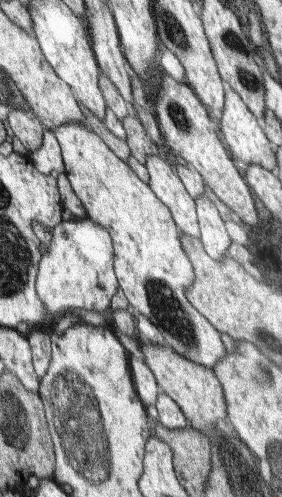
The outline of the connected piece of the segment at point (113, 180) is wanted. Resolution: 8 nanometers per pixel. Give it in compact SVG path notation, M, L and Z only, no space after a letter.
M87 120L72 122L72 124L54 128L52 131L61 148L68 181L76 196L81 200L87 218L98 222L98 226L108 230L108 234L112 236L114 270L119 287L128 299L129 307L135 308L148 317L162 332L165 344L168 344L175 352L193 360L195 364L201 364L213 370L215 363L223 358L227 350L221 340L221 331L186 298L186 289L192 285L196 274L193 263L186 256L186 250L182 248L182 232L174 222L169 207L154 194L149 184L142 182L128 164L116 156L92 131Z

